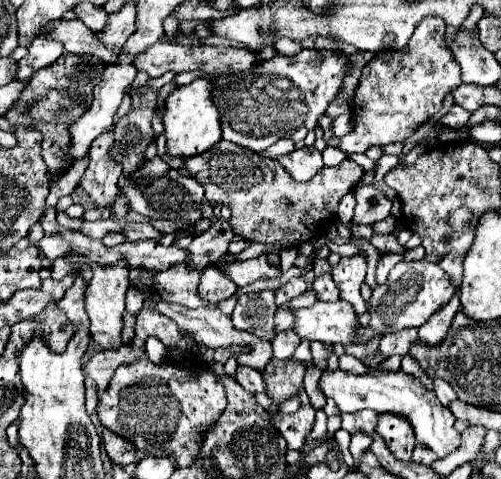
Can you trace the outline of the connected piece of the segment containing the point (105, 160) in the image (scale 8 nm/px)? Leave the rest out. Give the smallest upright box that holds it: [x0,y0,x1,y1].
[80,124,122,208]

